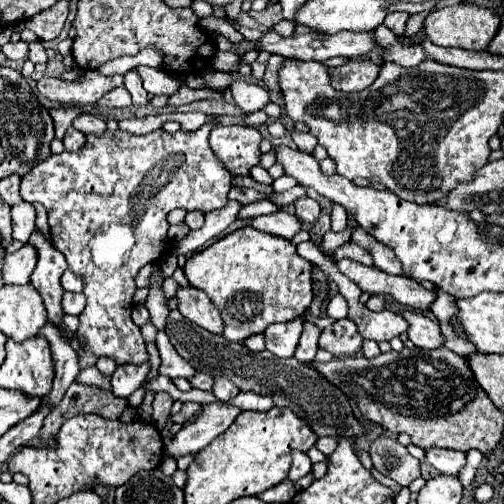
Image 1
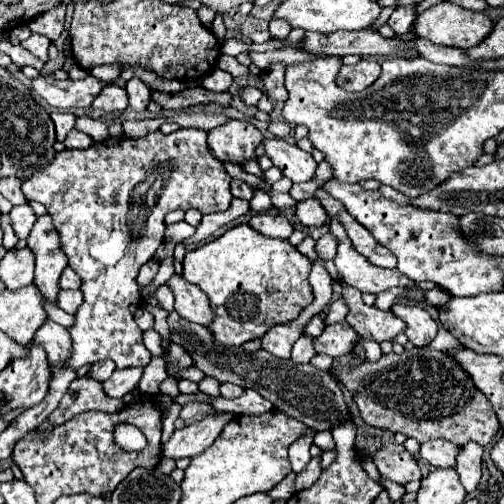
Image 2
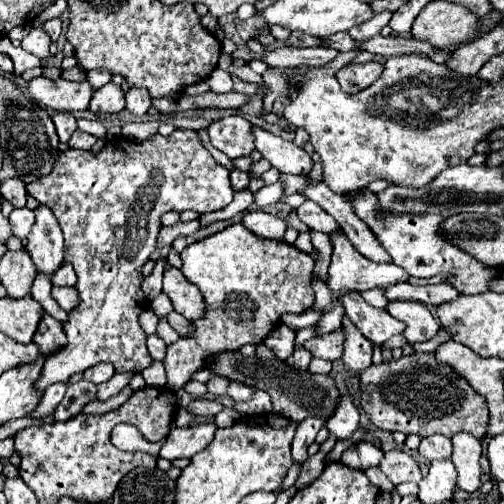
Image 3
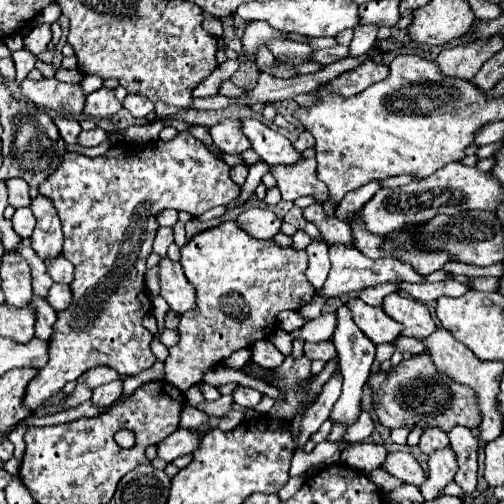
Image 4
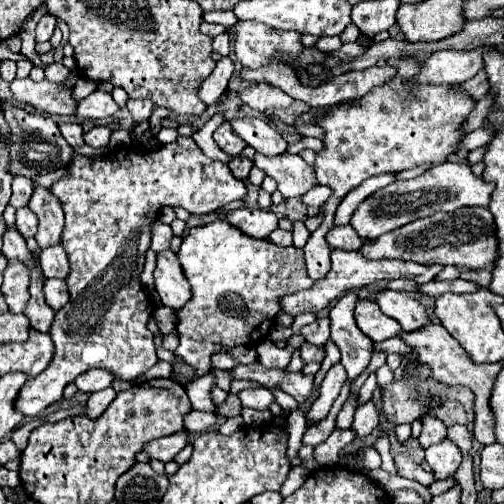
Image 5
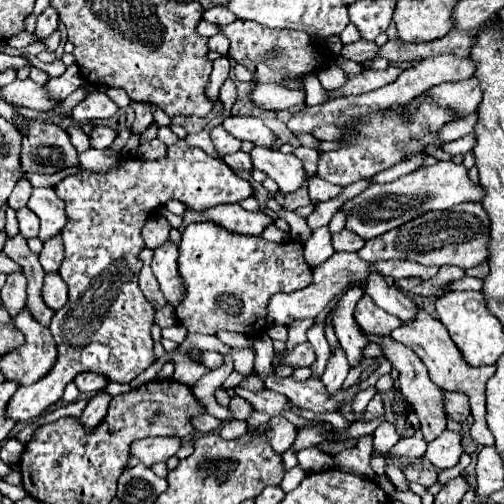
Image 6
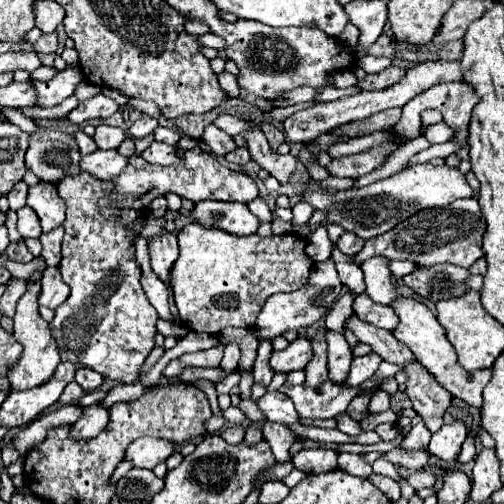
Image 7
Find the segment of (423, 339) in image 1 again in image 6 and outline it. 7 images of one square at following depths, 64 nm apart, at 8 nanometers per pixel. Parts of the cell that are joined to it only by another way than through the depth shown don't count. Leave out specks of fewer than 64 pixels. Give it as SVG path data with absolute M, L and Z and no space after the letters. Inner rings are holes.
M378 272L368 274L366 294L376 302L376 306L398 316L402 322L412 320L412 316L416 314L416 304L408 296L404 296L396 286L390 286L386 278Z

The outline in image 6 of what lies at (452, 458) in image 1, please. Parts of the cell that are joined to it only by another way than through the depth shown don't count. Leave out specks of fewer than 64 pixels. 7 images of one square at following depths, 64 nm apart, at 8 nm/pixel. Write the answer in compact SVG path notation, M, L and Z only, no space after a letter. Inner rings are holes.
M368 336L370 342L378 344L382 348L382 356L402 374L400 378L400 392L404 394L404 398L408 400L408 404L412 406L412 410L418 414L420 418L420 428L424 432L426 442L438 438L444 428L446 428L446 412L444 412L444 390L436 384L432 384L432 378L428 376L428 370L424 368L424 364L420 364L420 358L404 344L400 344L398 340L394 340L392 336Z

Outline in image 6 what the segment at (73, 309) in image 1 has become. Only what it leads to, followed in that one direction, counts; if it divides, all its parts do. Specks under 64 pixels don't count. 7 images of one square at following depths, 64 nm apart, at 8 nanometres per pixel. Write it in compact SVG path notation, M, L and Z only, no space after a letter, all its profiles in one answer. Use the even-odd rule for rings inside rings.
M50 272L44 278L44 288L42 288L42 298L44 304L52 310L58 310L66 304L68 300L68 286L64 284L64 280L60 278L58 272Z

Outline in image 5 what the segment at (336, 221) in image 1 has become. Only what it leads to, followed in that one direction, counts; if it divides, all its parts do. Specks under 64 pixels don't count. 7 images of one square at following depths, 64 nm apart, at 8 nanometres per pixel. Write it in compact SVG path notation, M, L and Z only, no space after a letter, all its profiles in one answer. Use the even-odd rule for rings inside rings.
M332 250L330 258L332 258L332 264L330 264L328 274L322 280L316 280L312 288L280 298L280 312L286 312L290 316L298 316L298 314L306 314L306 312L318 314L332 300L340 298L348 290L368 286L376 280L394 280L394 278L412 278L418 284L426 284L426 282L434 280L434 276L444 268L439 264L426 266L418 264L418 262L404 262L404 260L366 260L360 256L360 252L346 252L346 250Z

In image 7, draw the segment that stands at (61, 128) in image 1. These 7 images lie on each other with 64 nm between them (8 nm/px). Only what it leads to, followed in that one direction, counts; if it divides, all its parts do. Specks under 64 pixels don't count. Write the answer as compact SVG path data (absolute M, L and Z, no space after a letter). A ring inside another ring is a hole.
M78 132L78 134L76 134L76 142L78 142L78 148L80 148L82 156L88 156L88 154L92 154L92 152L98 150L98 148L96 148L96 142L94 142L90 136L86 136L84 132Z

